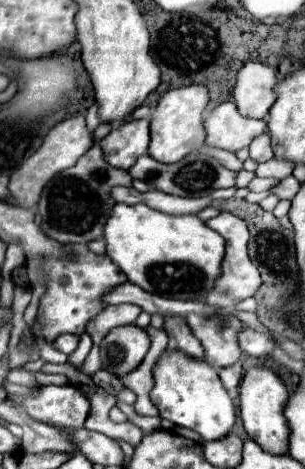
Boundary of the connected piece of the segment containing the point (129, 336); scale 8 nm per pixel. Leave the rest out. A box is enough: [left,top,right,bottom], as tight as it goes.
[100,324,150,374]

